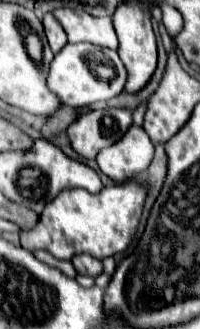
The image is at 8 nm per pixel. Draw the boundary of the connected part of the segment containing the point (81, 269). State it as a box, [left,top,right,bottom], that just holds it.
[71,254,103,276]

